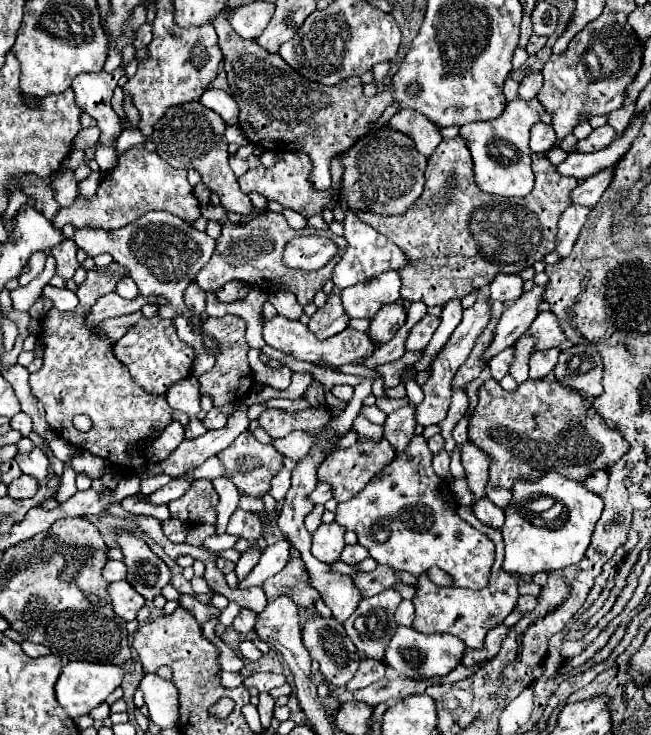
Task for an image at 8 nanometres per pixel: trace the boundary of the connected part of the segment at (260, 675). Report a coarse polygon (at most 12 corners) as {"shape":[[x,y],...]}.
{"shape":[[254,672],[244,678],[248,690],[270,692],[285,683],[284,676],[272,672]]}

